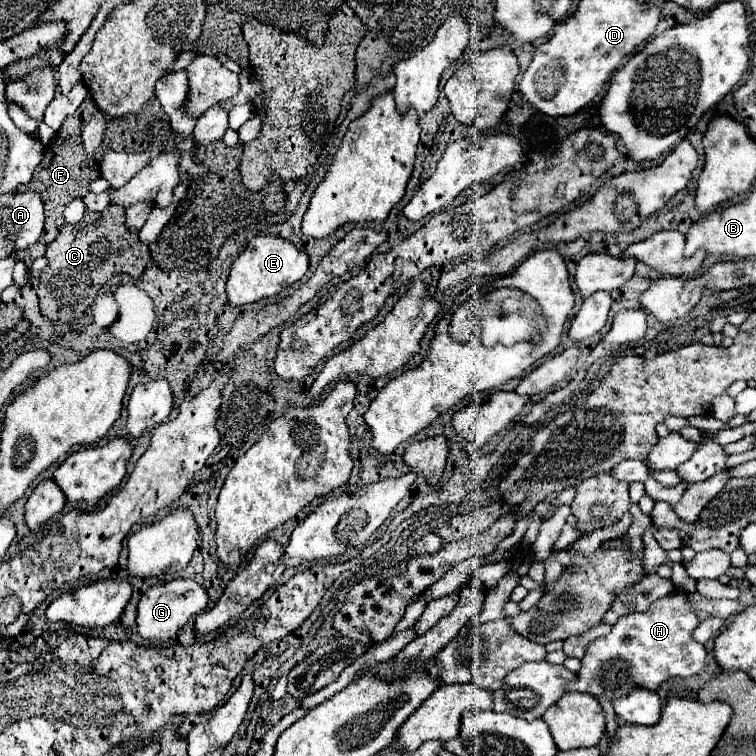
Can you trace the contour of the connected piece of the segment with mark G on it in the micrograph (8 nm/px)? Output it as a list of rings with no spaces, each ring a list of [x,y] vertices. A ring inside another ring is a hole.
[[[177,578],[161,586],[151,586],[137,604],[137,632],[143,640],[165,644],[175,638],[175,634],[187,624],[191,616],[203,614],[207,608],[207,592],[195,580]]]

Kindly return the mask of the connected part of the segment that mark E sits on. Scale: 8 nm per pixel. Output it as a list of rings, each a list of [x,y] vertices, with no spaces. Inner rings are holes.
[[[255,236],[245,252],[233,262],[227,278],[227,296],[233,306],[245,306],[263,298],[281,294],[285,288],[299,282],[309,268],[307,254],[299,252],[289,240],[277,236]]]

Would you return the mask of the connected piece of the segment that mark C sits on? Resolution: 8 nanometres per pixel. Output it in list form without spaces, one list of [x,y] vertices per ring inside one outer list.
[[[107,206],[103,212],[85,212],[79,224],[63,224],[57,238],[47,246],[49,264],[39,276],[39,308],[49,322],[73,322],[95,302],[99,290],[113,274],[129,274],[139,280],[147,262],[149,248],[125,226],[125,208]]]

